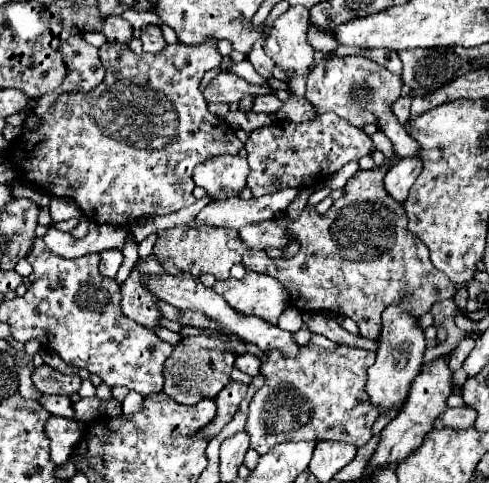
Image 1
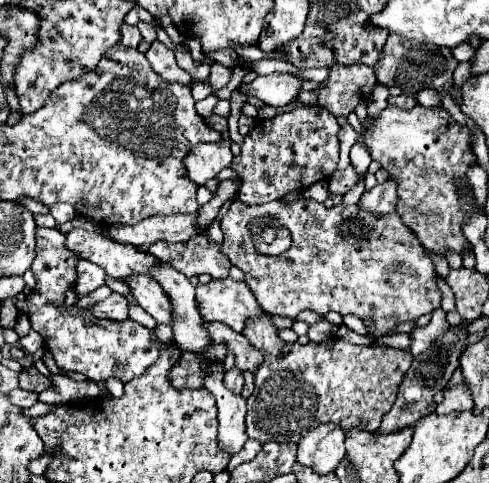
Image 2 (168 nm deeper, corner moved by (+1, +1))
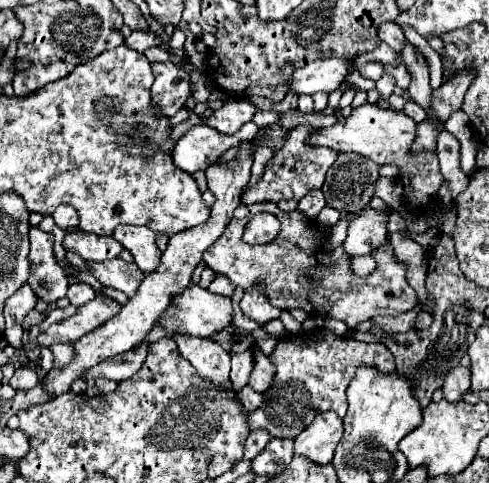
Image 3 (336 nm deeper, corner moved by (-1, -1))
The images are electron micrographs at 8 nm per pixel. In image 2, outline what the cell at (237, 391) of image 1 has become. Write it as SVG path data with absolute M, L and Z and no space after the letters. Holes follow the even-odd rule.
M234 368L234 370L226 372L226 376L224 376L224 384L226 384L226 388L230 388L234 394L242 394L242 386L244 386L242 370Z

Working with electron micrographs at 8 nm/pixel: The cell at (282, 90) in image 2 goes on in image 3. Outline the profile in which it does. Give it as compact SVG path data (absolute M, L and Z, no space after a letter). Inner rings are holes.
M328 58L316 60L308 66L294 72L290 88L298 94L316 94L316 92L334 92L344 82L346 76L352 72L352 58Z

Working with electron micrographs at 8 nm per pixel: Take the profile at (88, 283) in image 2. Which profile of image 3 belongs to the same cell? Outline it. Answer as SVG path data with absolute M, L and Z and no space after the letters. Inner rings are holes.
M72 284L68 288L68 300L70 300L72 306L82 306L88 300L92 300L94 296L96 296L96 292L88 284Z

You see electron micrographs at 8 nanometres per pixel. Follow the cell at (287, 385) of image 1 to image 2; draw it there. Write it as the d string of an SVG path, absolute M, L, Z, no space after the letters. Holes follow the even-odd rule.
M270 316L248 320L242 332L264 356L256 368L256 388L248 402L246 432L260 444L298 442L320 424L334 422L344 432L362 428L376 432L382 416L392 408L402 376L412 364L410 350L388 346L354 346L340 338L322 344L288 344L276 334Z

